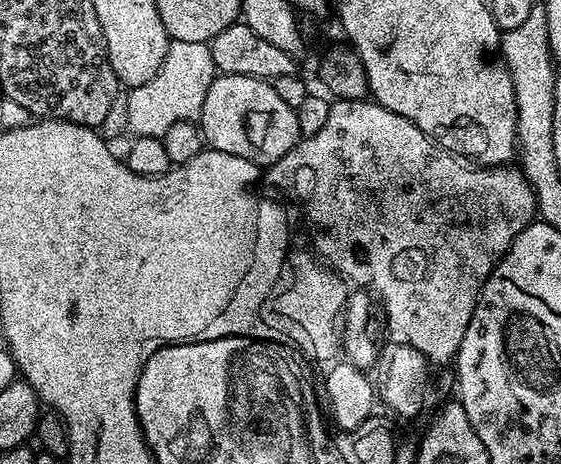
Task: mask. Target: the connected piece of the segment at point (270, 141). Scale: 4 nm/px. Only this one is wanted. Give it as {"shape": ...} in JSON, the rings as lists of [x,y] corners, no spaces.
{"shape":[[[217,75],[207,90],[207,97],[199,118],[199,128],[204,144],[211,149],[227,151],[227,155],[239,155],[239,159],[251,159],[259,167],[272,167],[287,151],[291,151],[301,140],[297,110],[287,107],[279,95],[275,95],[272,84],[247,75]]]}

